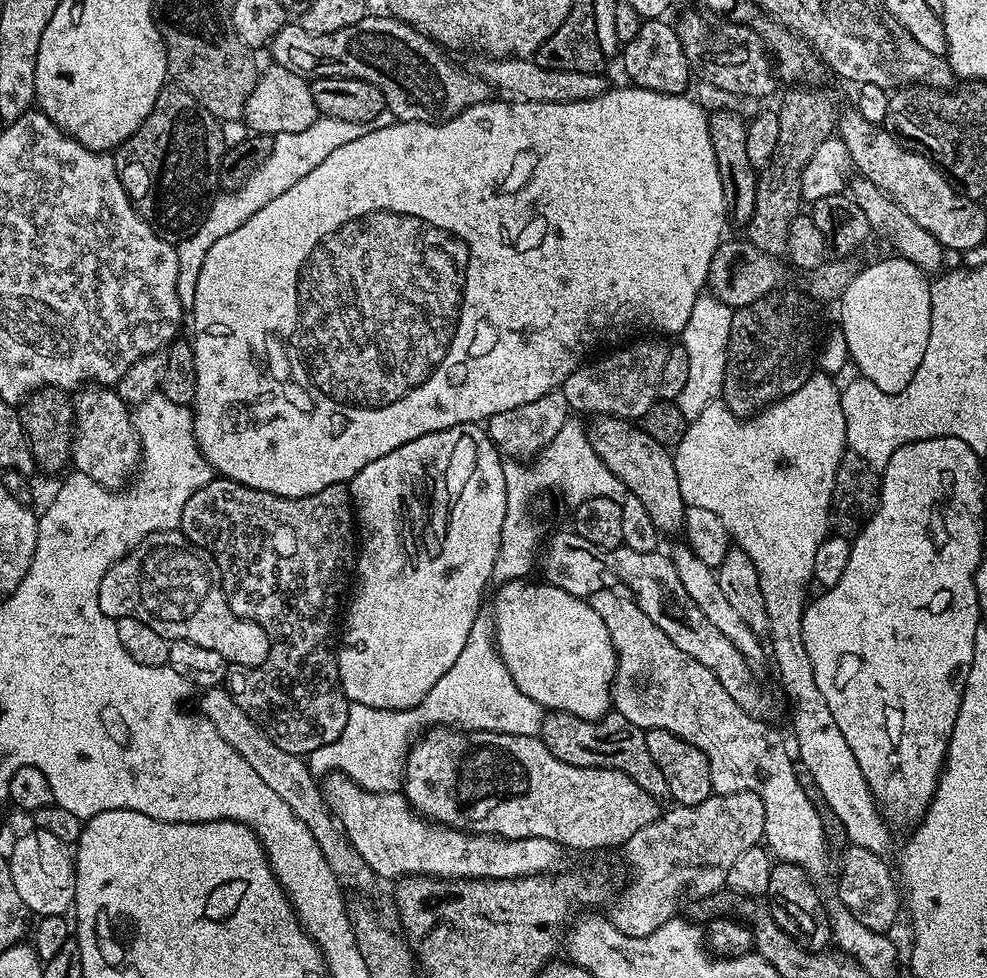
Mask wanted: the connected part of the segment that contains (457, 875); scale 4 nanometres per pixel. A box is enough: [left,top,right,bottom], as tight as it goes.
[322,772,562,882]

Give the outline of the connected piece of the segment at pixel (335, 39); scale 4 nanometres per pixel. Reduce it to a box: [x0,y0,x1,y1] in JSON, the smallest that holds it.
[271,14,445,121]

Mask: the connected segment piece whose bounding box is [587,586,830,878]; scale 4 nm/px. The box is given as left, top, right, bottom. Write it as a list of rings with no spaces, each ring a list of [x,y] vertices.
[[[611,587],[599,588],[593,596],[587,597],[588,605],[606,622],[606,630],[610,634],[610,642],[616,651],[616,677],[612,683],[612,708],[621,712],[634,726],[642,729],[657,728],[658,730],[670,730],[670,734],[680,736],[686,742],[698,746],[702,754],[710,762],[710,782],[715,795],[725,796],[735,792],[753,792],[762,798],[764,807],[764,838],[769,853],[777,861],[785,864],[796,864],[803,868],[809,877],[816,875],[828,864],[830,849],[824,834],[824,827],[820,821],[820,808],[814,803],[813,797],[806,795],[798,782],[796,773],[797,765],[794,756],[788,753],[784,740],[776,728],[763,724],[763,719],[746,714],[726,689],[722,682],[702,662],[694,662],[690,654],[682,654],[646,614],[636,604],[631,596],[623,591],[611,592]]]

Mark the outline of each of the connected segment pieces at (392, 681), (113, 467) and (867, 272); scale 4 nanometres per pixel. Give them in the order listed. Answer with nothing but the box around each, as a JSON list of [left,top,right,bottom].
[[336,423,507,708],[71,386,140,490],[838,256,931,393]]

